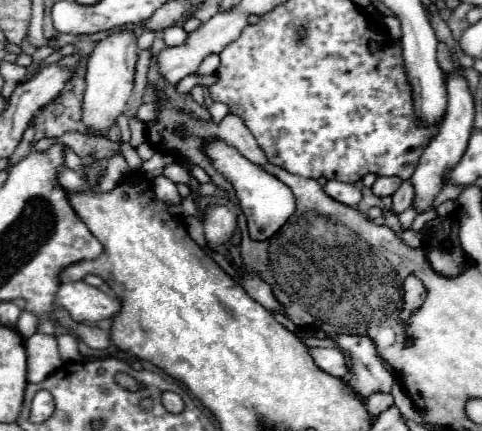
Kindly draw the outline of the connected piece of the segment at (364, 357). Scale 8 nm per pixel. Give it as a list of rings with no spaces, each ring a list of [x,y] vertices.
[[[337,335],[333,341],[351,357],[351,369],[343,381],[353,389],[355,395],[365,401],[373,393],[391,393],[395,377],[385,361],[379,361],[377,349],[369,337]]]

